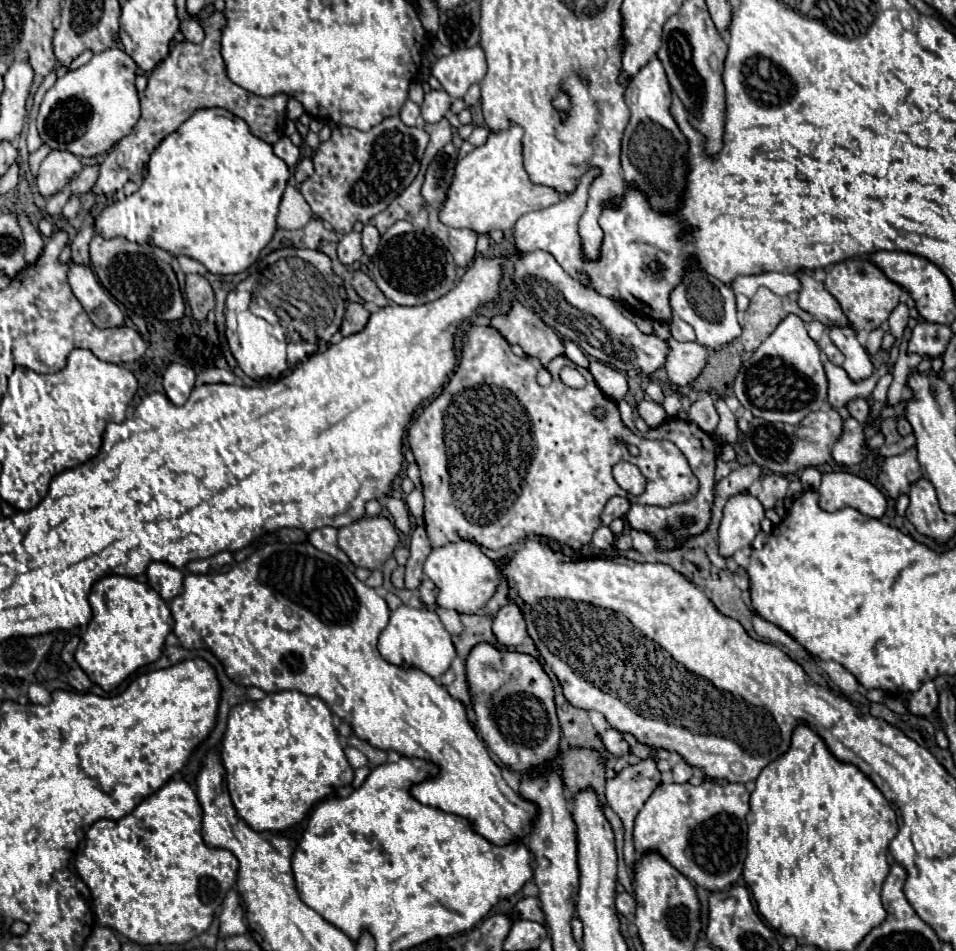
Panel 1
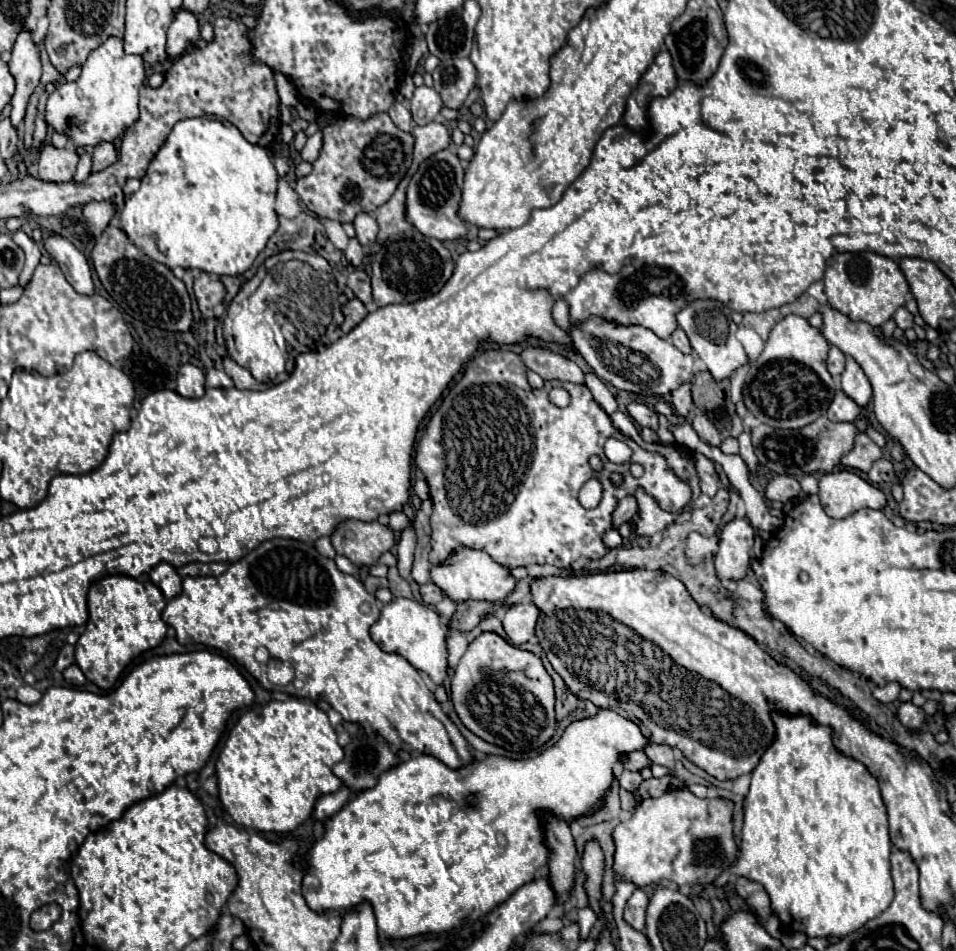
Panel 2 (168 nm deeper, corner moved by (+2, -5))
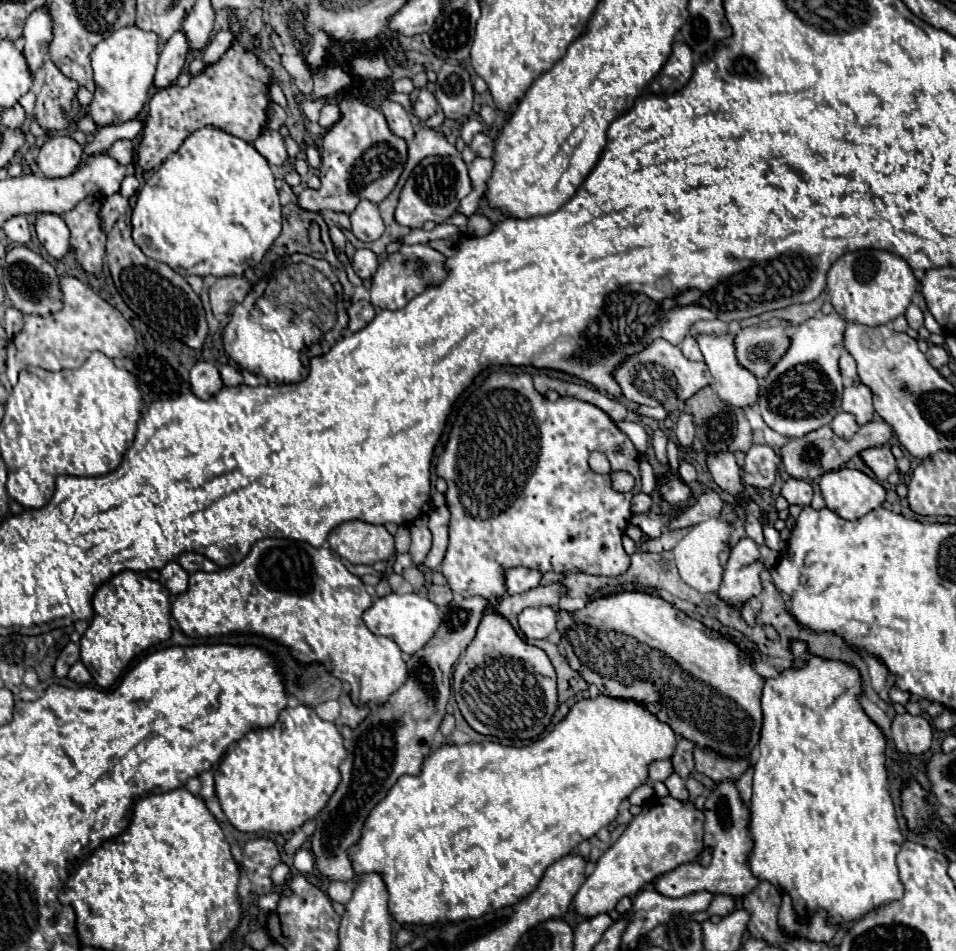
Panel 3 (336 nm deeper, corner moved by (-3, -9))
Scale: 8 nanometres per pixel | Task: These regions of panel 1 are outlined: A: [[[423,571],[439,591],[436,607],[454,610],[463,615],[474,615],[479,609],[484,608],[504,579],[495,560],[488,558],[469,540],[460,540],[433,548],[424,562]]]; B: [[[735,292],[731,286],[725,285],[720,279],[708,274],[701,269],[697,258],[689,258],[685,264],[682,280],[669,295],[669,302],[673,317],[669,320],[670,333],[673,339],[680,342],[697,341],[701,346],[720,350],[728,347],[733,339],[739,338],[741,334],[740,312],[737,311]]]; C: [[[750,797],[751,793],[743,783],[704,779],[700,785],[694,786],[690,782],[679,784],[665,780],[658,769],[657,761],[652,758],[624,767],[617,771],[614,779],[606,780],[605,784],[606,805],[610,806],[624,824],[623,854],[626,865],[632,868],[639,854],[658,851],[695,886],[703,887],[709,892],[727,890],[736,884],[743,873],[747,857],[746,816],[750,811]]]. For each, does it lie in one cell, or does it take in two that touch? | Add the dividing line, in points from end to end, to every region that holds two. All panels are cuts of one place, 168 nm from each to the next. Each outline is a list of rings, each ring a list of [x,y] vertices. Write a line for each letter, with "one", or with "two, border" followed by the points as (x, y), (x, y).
A: one
B: two, border (673, 316), (678, 316), (692, 328), (695, 339)
C: two, border (665, 780), (647, 797), (634, 819), (632, 842), (635, 850), (639, 853)

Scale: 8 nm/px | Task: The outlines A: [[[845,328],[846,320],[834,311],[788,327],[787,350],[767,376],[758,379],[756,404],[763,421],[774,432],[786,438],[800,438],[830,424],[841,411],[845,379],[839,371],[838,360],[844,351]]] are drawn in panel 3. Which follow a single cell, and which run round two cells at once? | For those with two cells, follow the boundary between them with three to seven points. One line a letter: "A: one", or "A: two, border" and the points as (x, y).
A: one

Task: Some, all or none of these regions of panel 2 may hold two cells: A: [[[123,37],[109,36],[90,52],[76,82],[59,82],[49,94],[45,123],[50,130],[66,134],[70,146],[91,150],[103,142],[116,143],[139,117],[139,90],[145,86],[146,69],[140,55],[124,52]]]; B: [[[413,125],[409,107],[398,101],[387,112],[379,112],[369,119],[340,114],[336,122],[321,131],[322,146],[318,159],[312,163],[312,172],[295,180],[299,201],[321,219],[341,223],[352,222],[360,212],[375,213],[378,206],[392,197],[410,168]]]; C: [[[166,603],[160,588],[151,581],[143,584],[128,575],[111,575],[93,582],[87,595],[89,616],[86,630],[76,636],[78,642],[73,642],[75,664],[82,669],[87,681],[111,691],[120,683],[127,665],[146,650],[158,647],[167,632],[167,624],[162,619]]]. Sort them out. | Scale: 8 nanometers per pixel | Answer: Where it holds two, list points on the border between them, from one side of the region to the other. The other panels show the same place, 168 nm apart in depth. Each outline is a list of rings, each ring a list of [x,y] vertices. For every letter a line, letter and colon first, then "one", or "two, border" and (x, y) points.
A: one
B: two, border (387, 112), (387, 115), (397, 127), (410, 133)
C: one

